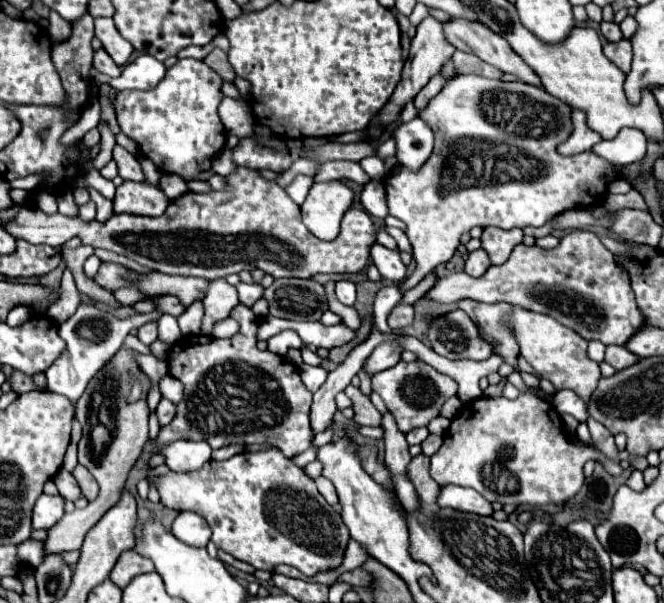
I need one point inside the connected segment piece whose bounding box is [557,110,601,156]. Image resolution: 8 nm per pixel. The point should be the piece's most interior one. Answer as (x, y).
(581, 139)

